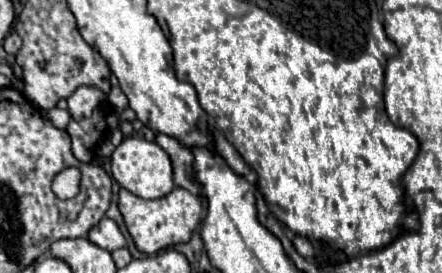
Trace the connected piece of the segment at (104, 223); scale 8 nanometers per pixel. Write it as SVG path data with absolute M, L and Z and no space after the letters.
M107 216L89 230L89 240L107 252L113 252L113 250L127 246L125 236L121 234L119 226Z

